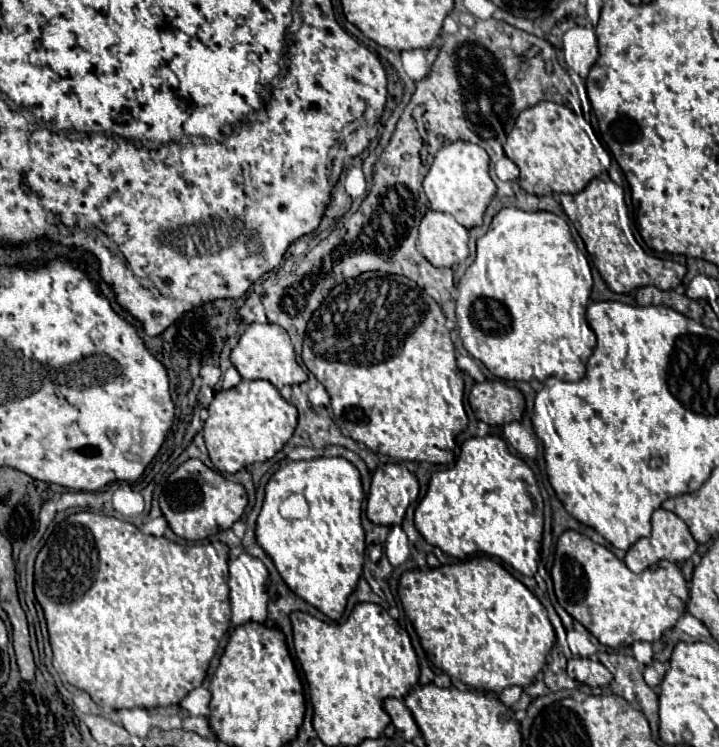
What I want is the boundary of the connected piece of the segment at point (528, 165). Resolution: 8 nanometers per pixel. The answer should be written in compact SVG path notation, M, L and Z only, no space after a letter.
M546 100L526 108L518 116L514 130L510 134L506 134L502 147L506 156L520 168L520 176L518 176L520 186L526 192L538 194L538 196L550 194L550 192L576 194L576 192L584 190L584 186L592 178L598 178L600 174L607 173L611 165L611 155L595 134L590 122L582 115L577 115L570 108L566 108L564 104L546 102Z

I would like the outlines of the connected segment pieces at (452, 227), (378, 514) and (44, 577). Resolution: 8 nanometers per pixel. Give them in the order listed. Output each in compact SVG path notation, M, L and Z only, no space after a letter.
M428 210L419 227L420 250L432 266L456 266L468 258L468 230L452 214Z
M380 464L372 476L366 516L380 526L400 524L406 508L418 498L418 480L402 464Z
M76 512L62 520L60 524L54 526L52 534L48 536L46 544L38 552L36 558L36 568L34 568L34 592L36 600L40 602L46 624L48 624L48 634L50 634L50 644L52 644L52 666L56 672L66 678L72 686L88 692L92 700L98 706L108 706L114 710L122 708L156 708L156 706L172 706L180 704L180 700L198 688L204 678L208 664L218 648L220 638L230 626L230 590L228 590L228 554L227 545L220 542L199 542L199 544L178 544L166 538L156 538L156 536L146 536L142 530L138 530L134 524L128 524L124 520L98 514L98 512Z

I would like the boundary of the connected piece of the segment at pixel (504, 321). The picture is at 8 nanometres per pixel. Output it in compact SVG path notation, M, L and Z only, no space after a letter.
M502 208L488 232L476 242L476 258L458 284L457 327L464 348L502 380L538 380L554 376L578 382L586 374L586 362L596 346L596 336L584 318L592 291L592 273L586 255L578 249L570 226L552 212L524 212Z

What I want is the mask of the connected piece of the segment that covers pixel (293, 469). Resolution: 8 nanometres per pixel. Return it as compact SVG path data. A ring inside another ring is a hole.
M320 456L312 460L296 460L296 462L288 462L284 468L276 470L270 476L266 484L266 498L256 520L256 542L272 558L286 586L332 620L338 620L342 616L346 600L350 592L356 588L362 574L364 552L366 552L364 530L360 524L362 500L364 500L364 490L362 490L360 474L348 460L330 458L330 456Z

